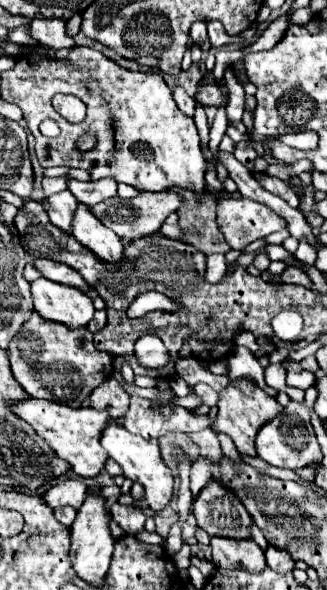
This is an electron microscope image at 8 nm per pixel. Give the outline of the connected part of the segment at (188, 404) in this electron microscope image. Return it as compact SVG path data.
M193 392L193 394L189 394L187 398L173 398L173 402L171 404L179 404L179 406L185 406L187 410L195 410L195 408L199 408L201 404L203 404L203 400Z

